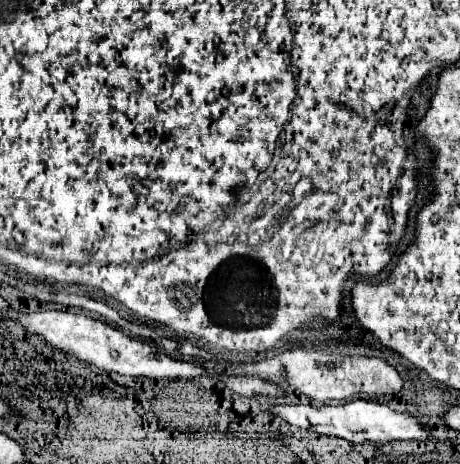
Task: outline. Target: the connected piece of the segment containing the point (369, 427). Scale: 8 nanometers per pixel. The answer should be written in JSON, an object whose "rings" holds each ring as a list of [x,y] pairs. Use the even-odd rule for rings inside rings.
{"rings":[[[354,398],[348,400],[346,404],[330,404],[330,406],[322,406],[322,408],[312,408],[312,406],[302,406],[302,404],[282,404],[282,406],[270,406],[268,408],[274,416],[280,416],[282,420],[286,420],[288,424],[296,426],[296,428],[310,428],[318,434],[326,434],[326,436],[338,436],[338,438],[346,438],[350,442],[364,442],[364,440],[372,440],[372,442],[390,442],[390,440],[426,440],[426,432],[420,428],[418,420],[408,416],[408,414],[398,414],[394,410],[390,410],[384,404],[372,402],[372,400],[362,400],[362,398]]]}

